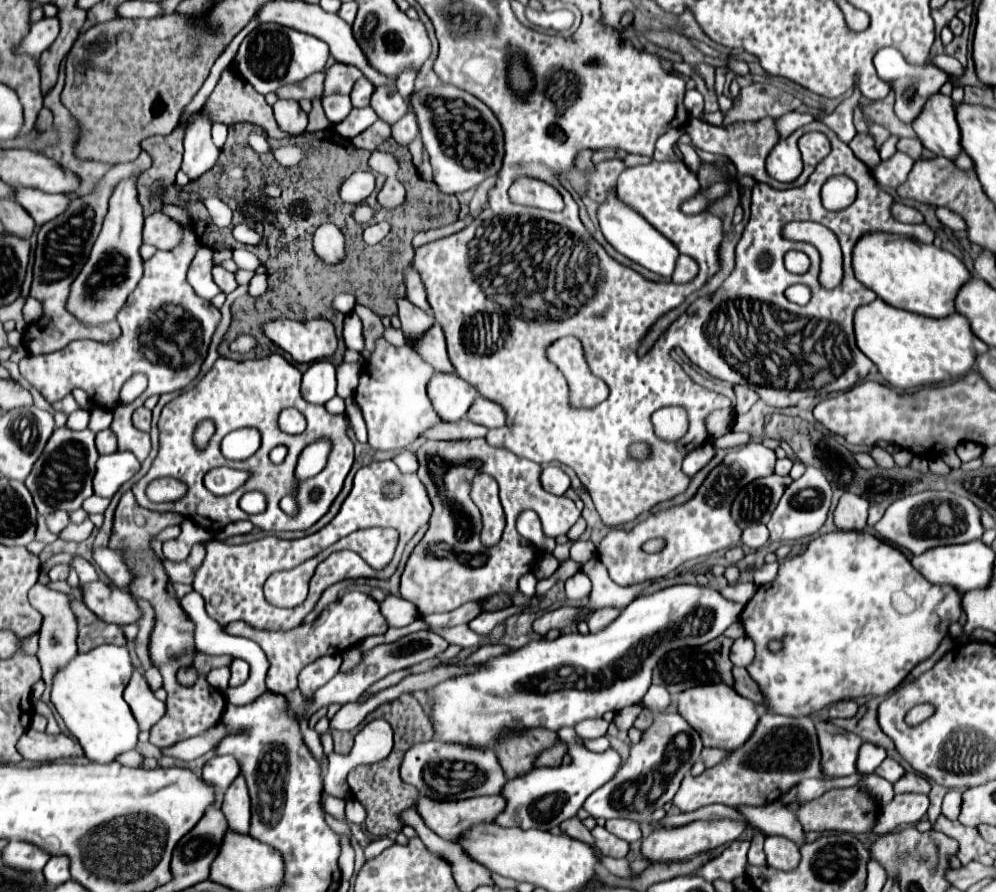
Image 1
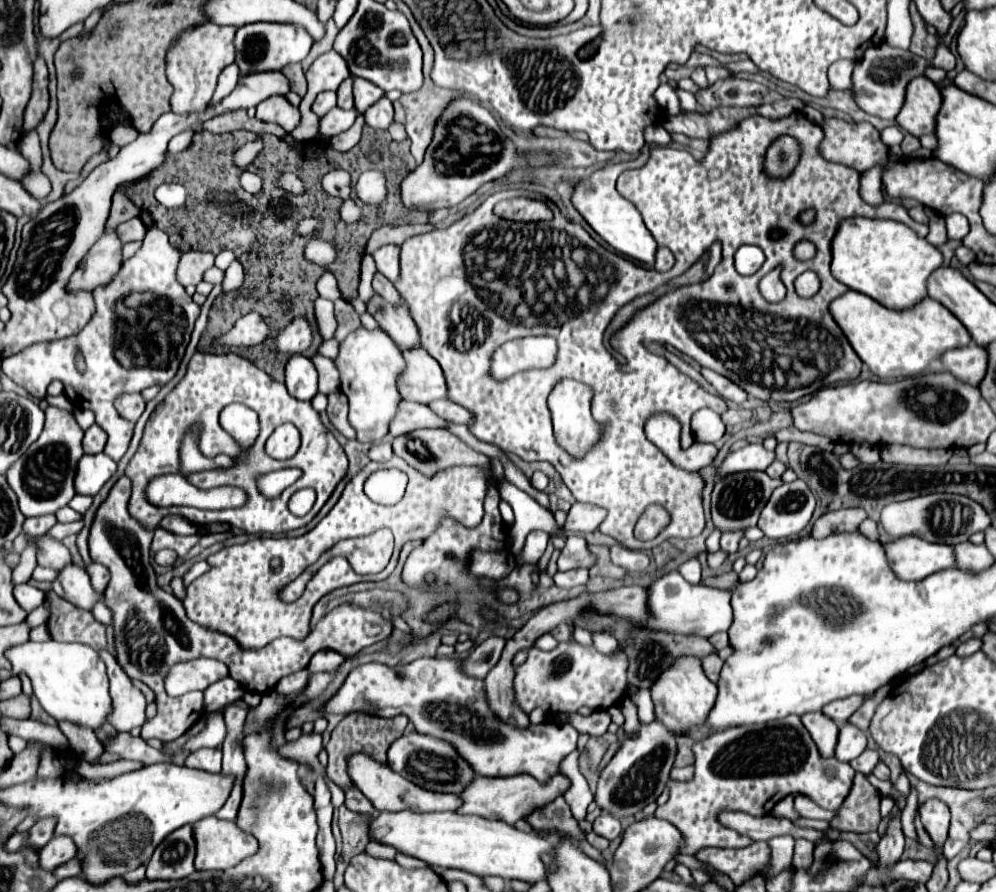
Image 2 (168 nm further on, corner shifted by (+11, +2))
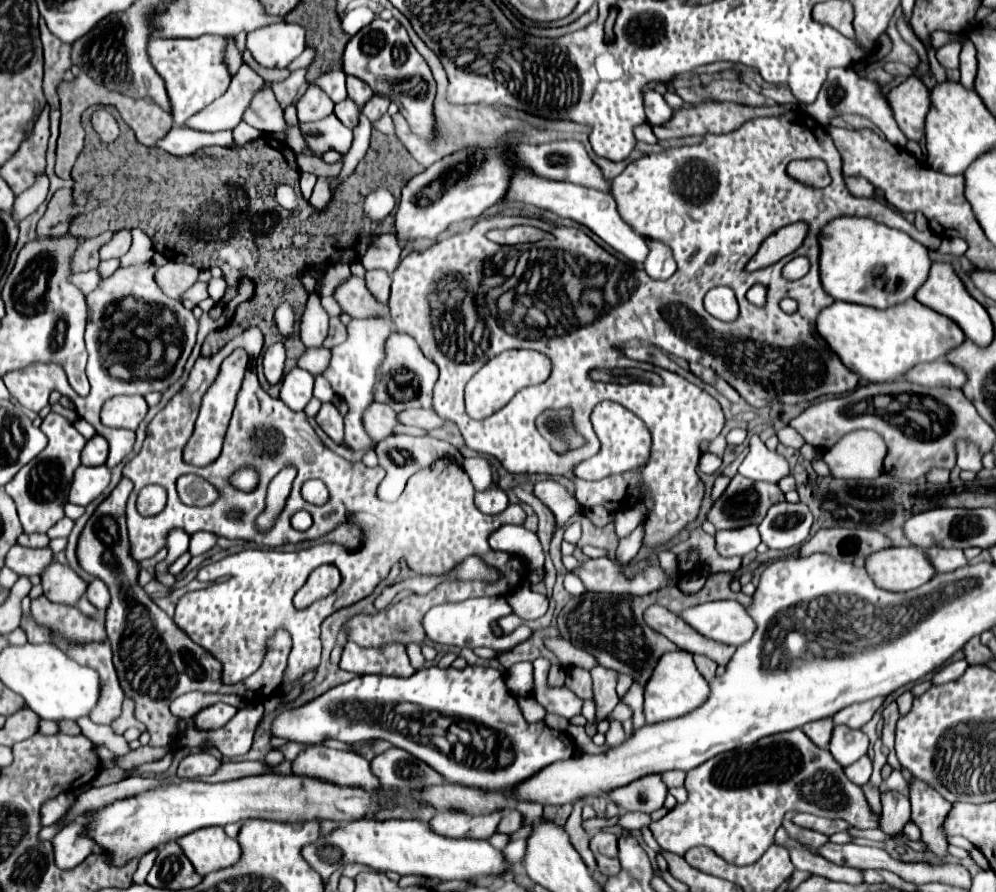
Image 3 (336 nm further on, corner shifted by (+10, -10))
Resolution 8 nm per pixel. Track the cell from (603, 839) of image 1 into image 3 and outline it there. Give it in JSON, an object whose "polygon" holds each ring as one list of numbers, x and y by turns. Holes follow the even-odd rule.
{"polygon":[[598,854,598,856,596,856,596,862,598,862,598,868,600,868,600,872,602,872,604,876,614,876,614,874,618,874,618,870,620,870,618,858,608,858,608,856]]}

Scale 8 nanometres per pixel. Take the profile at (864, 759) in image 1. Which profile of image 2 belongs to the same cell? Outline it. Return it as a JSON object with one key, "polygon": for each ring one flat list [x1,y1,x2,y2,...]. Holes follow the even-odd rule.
{"polygon":[[845,722,845,724,839,728,839,740,837,740,837,748,835,748,837,760,841,760,841,762,851,762,851,760,857,758,865,748,867,748,867,738,865,738,865,734,863,734,857,726]]}

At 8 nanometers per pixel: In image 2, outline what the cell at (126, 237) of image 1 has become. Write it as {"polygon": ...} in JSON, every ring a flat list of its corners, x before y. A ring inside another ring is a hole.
{"polygon":[[103,232,75,270,69,290,93,290,99,284,107,284,119,272,121,262,121,242,117,234]]}

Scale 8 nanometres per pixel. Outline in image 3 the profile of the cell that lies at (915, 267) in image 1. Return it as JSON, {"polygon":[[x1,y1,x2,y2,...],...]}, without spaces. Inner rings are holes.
{"polygon":[[836,218,822,232,820,244,820,278,824,290,836,300,874,306,878,310,914,298,932,266,926,246,900,230,870,222,868,218]]}

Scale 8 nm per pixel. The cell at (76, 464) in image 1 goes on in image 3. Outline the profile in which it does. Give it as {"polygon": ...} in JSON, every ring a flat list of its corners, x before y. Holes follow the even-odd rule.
{"polygon":[[50,412,42,420,40,430,48,436,48,446,6,484,6,492,16,502,18,516,26,534,48,532,58,520,64,518,68,490,70,490,74,472,80,466,80,452,86,444,84,436,64,416,54,412]]}

